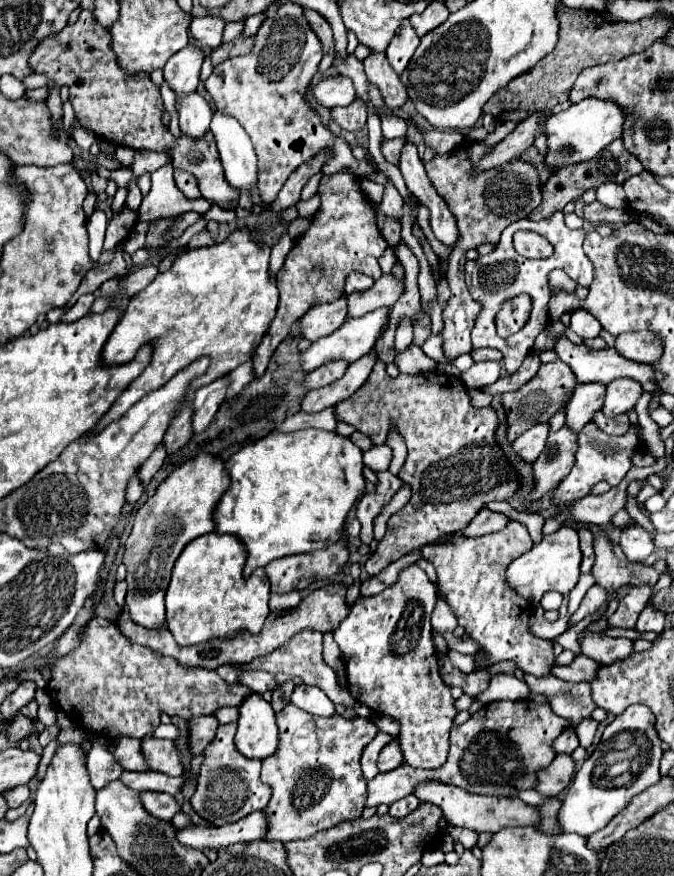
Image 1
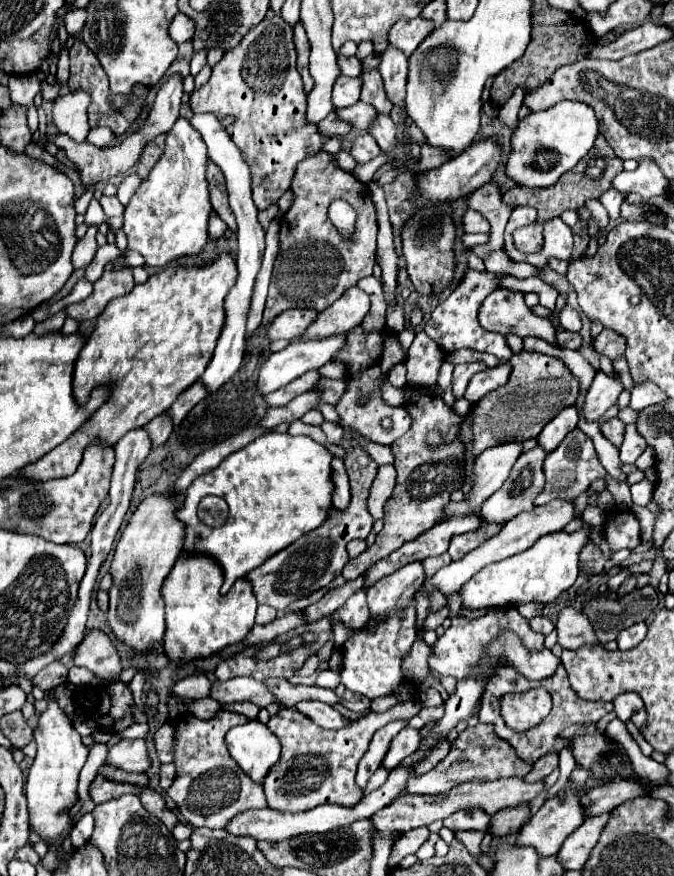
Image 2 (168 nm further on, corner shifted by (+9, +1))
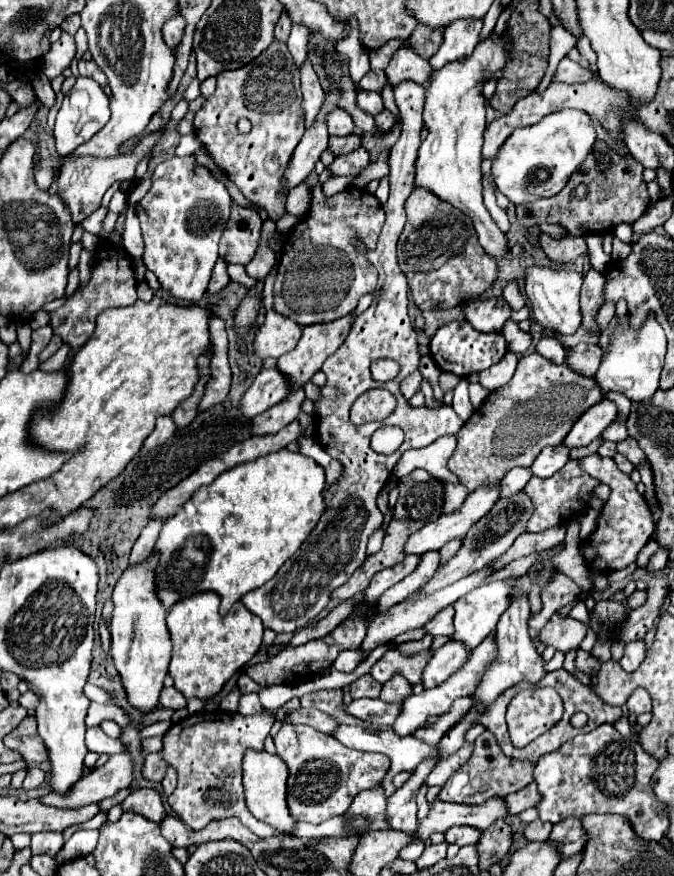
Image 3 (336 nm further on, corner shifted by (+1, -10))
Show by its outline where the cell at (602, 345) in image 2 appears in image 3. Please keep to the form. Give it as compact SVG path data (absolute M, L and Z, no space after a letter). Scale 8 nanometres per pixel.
M578 344L566 356L566 364L582 376L594 376L602 362L602 350L600 344Z

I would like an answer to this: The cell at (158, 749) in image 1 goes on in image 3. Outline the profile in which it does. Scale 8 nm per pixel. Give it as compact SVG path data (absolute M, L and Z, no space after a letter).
M116 754L104 766L92 770L86 778L82 778L70 794L54 794L40 798L40 802L58 808L78 808L92 802L100 802L102 798L112 798L116 790L130 788L134 780L134 762L130 754Z

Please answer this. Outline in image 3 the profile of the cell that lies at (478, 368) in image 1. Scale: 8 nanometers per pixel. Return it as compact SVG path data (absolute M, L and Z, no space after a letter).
M462 378L460 384L454 388L452 408L454 408L454 412L456 412L462 420L468 420L470 414L474 412L472 404L470 404L470 398L468 398L468 386L470 386L470 380L468 380L468 378Z

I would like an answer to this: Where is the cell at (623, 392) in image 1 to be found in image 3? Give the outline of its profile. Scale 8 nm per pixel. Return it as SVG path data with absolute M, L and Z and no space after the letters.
M600 400L578 418L578 422L564 438L564 444L568 448L588 446L594 438L598 438L604 432L604 428L612 424L616 414L618 414L618 406L612 400Z

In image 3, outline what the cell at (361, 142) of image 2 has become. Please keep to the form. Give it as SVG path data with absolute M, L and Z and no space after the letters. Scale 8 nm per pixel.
M360 146L358 150L346 154L346 156L336 156L336 160L330 164L330 170L334 176L342 176L342 174L358 174L362 172L368 164L370 164L372 156L370 152Z

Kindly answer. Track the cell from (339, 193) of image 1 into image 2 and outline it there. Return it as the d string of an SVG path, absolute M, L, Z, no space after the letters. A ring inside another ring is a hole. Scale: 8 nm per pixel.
M318 153L296 165L290 189L296 197L292 207L280 217L280 253L274 263L262 325L268 325L278 313L286 309L304 305L306 301L298 299L304 295L312 295L312 309L324 311L336 299L340 299L346 289L356 287L362 277L372 275L374 267L378 223L368 185L360 183L352 173L340 169L332 161L330 153ZM332 199L344 199L352 203L358 213L352 241L342 239L342 235L328 219L328 205ZM290 295L296 295L296 299Z

